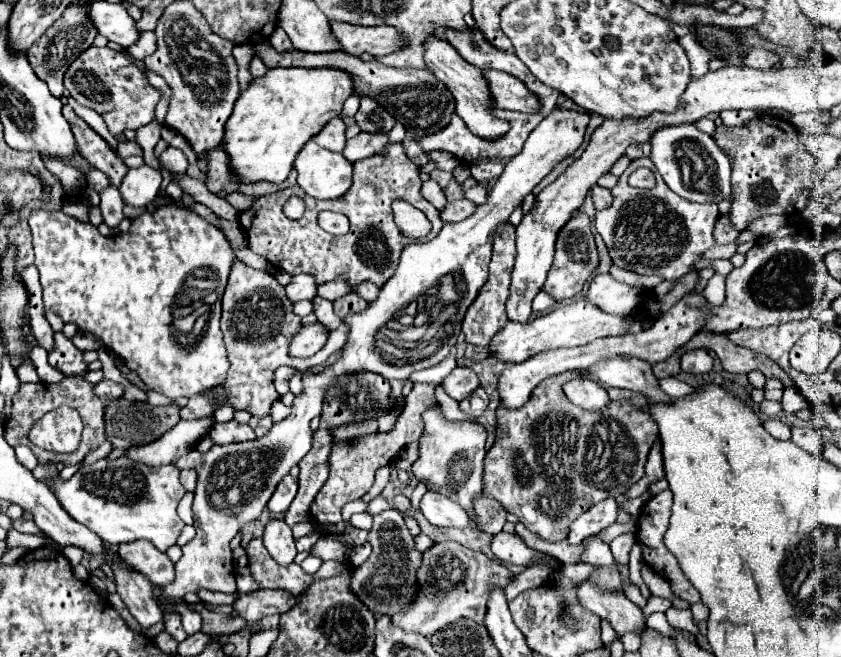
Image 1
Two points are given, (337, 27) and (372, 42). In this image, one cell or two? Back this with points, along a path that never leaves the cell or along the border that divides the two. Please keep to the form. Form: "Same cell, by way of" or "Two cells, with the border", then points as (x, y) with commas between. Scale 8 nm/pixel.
Same cell, by way of (355, 38)

